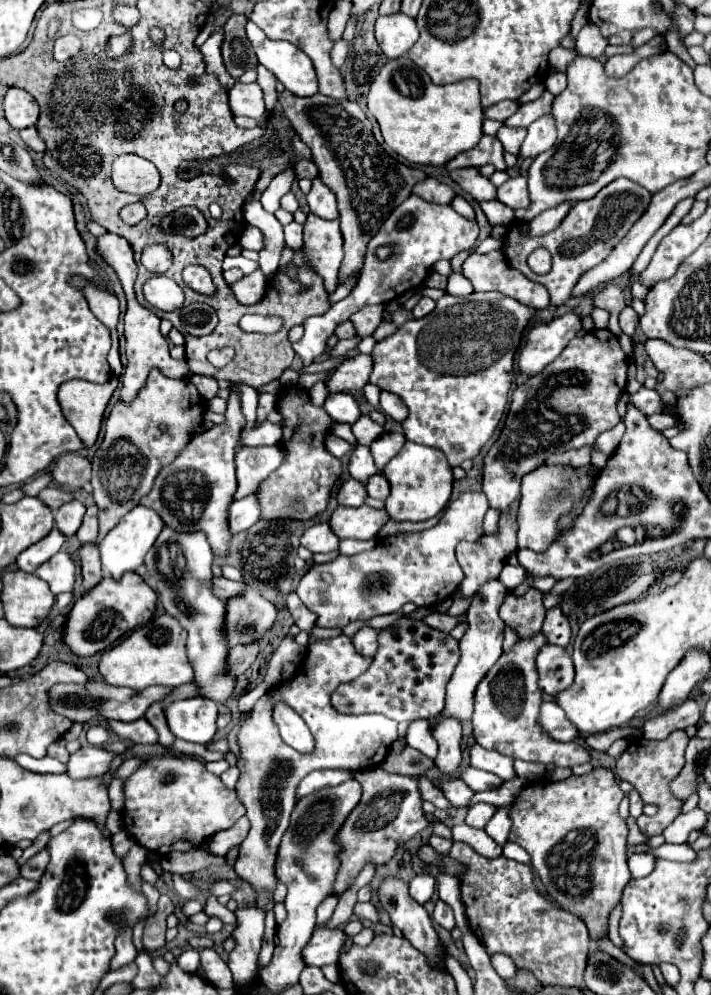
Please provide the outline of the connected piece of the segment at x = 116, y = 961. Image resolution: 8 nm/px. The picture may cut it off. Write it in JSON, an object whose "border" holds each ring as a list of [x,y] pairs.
{"border":[[[110,912],[108,920],[114,922],[114,926],[118,928],[118,936],[116,936],[116,956],[110,962],[110,970],[116,970],[128,962],[132,962],[136,958],[136,946],[132,944],[132,928],[124,924],[122,914],[120,912]]]}

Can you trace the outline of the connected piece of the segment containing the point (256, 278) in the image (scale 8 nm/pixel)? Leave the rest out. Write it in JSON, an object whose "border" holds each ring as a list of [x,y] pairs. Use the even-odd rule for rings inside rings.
{"border":[[[258,270],[254,274],[248,274],[238,282],[230,284],[236,300],[244,306],[252,306],[256,302],[260,302],[260,296],[264,296],[264,288],[268,288],[268,282],[264,278],[264,274]]]}

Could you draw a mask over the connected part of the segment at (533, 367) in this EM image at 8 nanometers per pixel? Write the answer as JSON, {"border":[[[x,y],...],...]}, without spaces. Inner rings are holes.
{"border":[[[574,312],[558,316],[548,324],[534,324],[526,332],[526,338],[518,350],[518,370],[526,376],[542,372],[580,328],[582,320]]]}

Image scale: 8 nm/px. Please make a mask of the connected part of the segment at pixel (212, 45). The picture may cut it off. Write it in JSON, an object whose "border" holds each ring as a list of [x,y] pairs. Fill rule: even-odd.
{"border":[[[220,30],[218,34],[210,36],[210,38],[200,46],[200,50],[202,50],[202,54],[204,54],[204,58],[206,58],[206,64],[208,64],[206,72],[216,74],[218,80],[220,80],[220,84],[222,84],[224,88],[232,88],[234,80],[228,78],[228,72],[226,72],[226,68],[224,68],[224,64],[222,64],[222,58],[220,58],[220,44],[222,44],[222,42],[220,42],[220,40],[222,40],[220,36],[222,36],[222,30]]]}

